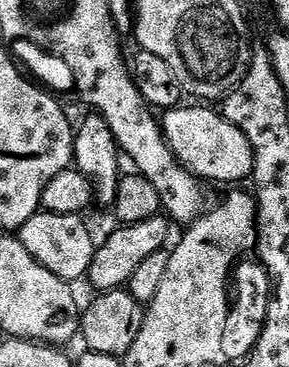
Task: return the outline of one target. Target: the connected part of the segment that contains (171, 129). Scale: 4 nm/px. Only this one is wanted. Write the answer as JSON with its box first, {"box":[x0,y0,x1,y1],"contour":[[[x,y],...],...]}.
{"box":[159,105,253,185],"contour":[[[182,105],[175,107],[171,111],[166,111],[160,116],[159,122],[162,131],[165,132],[165,139],[169,143],[169,148],[173,150],[173,155],[181,162],[182,167],[196,175],[202,181],[210,179],[213,183],[233,183],[229,185],[241,185],[241,183],[250,178],[253,173],[253,150],[251,149],[251,141],[247,141],[247,137],[243,137],[243,129],[239,129],[235,125],[231,125],[231,121],[227,121],[220,110],[211,108],[209,105],[193,105],[197,107],[188,107]]]}

